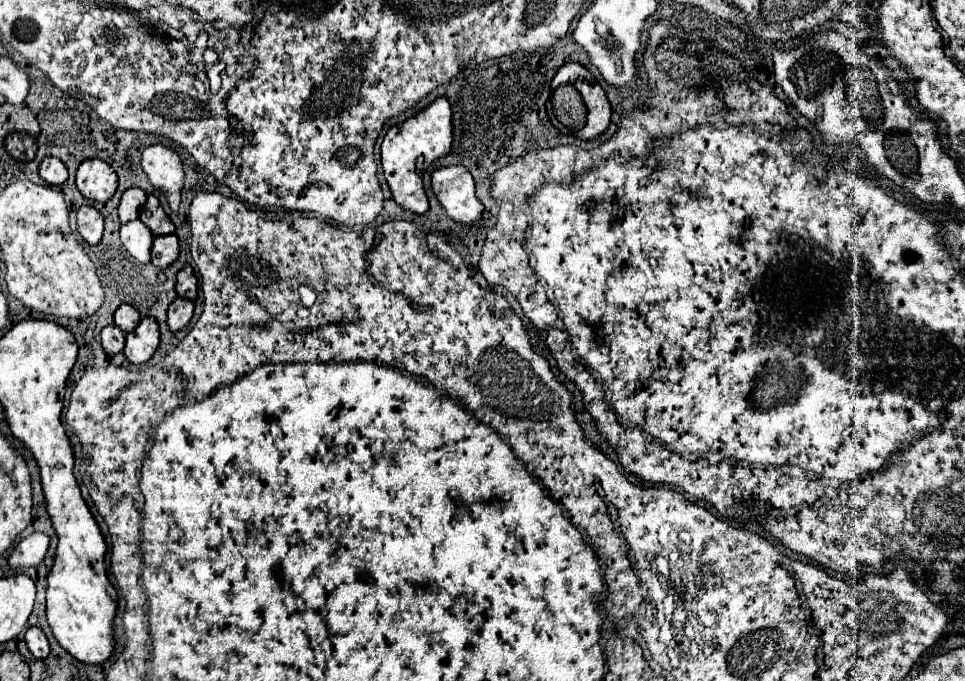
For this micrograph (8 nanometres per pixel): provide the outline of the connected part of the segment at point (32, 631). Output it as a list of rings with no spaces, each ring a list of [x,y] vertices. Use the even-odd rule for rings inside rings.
[[[38,626],[28,628],[28,632],[26,632],[26,644],[28,644],[32,656],[38,658],[38,660],[44,660],[48,656],[48,652],[50,652],[48,638],[44,636],[44,632]]]

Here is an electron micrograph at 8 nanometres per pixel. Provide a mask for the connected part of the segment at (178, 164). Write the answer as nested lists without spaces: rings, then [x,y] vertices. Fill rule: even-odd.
[[[154,144],[144,150],[142,168],[154,188],[164,192],[170,208],[176,212],[184,188],[184,168],[180,156],[164,144]]]

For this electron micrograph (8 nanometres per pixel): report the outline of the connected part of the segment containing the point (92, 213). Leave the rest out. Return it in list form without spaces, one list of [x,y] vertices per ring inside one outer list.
[[[80,206],[78,208],[78,232],[90,244],[96,246],[102,238],[104,230],[104,216],[94,206]]]

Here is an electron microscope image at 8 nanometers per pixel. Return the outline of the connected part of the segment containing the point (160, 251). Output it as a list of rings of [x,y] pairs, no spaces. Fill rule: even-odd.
[[[174,234],[156,236],[152,248],[152,264],[166,268],[178,258],[178,238]]]

